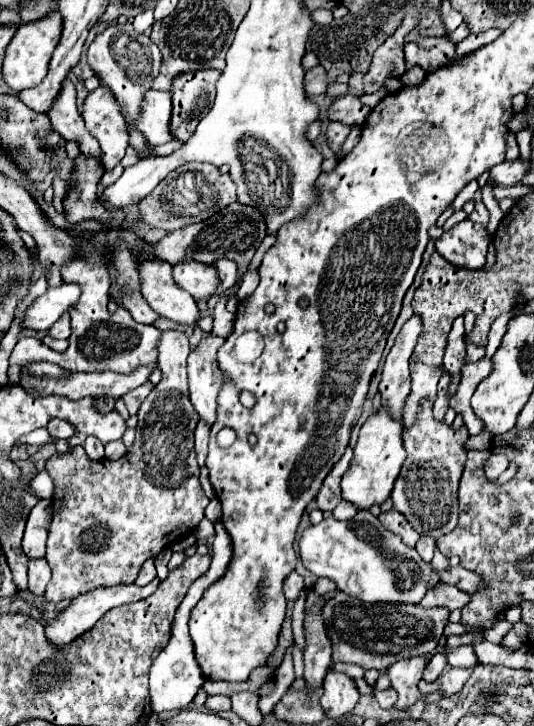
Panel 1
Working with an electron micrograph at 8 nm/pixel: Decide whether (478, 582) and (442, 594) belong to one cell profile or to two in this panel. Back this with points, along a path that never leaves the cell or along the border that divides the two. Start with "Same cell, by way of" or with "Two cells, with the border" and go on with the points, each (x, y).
Two cells, with the border (440, 581), (447, 583), (449, 586), (457, 587), (460, 591), (469, 593), (471, 596)

